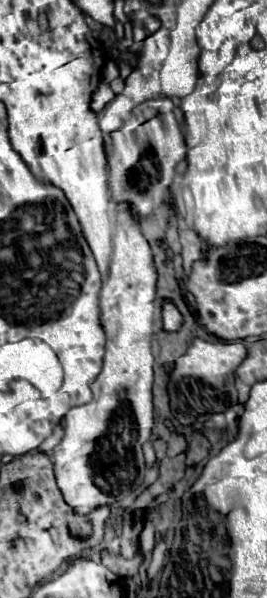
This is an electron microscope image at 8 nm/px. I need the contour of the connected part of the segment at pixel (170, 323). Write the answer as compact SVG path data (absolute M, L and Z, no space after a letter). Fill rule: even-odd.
M163 301L161 307L161 317L163 317L163 331L167 333L175 333L179 331L179 327L183 325L183 315L179 313L179 309L171 303L171 301Z

